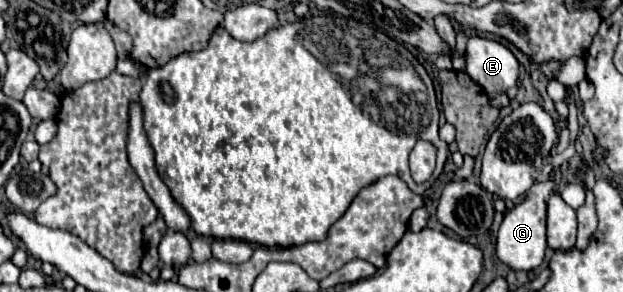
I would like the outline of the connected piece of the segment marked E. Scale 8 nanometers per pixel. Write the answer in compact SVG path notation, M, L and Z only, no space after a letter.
M468 38L466 72L478 82L486 94L506 92L518 82L518 60L500 42L488 38Z

